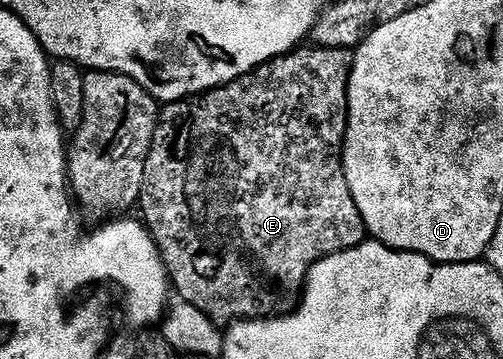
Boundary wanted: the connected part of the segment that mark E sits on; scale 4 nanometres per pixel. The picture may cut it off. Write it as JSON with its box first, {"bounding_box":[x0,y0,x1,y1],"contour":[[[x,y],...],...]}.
{"bounding_box":[138,46,366,326],"contour":[[[301,46],[287,56],[279,56],[277,60],[269,60],[261,68],[247,72],[241,79],[195,97],[194,104],[200,108],[192,108],[193,101],[187,99],[179,101],[178,106],[165,107],[159,113],[138,208],[139,211],[144,211],[143,223],[156,243],[165,270],[170,274],[175,273],[176,263],[187,262],[187,252],[192,252],[196,260],[204,260],[204,268],[212,279],[208,288],[184,288],[178,296],[181,301],[196,307],[217,325],[228,326],[233,322],[268,318],[273,313],[291,313],[300,303],[300,291],[314,264],[330,254],[345,252],[364,243],[366,229],[362,214],[358,214],[358,206],[354,206],[354,194],[350,194],[350,186],[346,186],[344,173],[344,135],[348,129],[348,83],[352,73],[352,57],[353,53],[346,48]]]}

